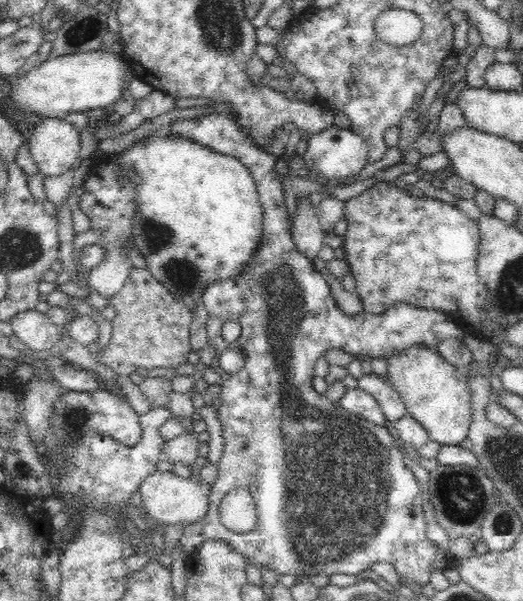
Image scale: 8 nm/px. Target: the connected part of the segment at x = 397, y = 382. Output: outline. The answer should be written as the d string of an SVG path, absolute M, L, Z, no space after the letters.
M415 344L386 357L385 379L399 393L407 413L425 427L429 438L445 446L459 445L468 437L472 422L472 398L464 372L447 362L436 348Z

